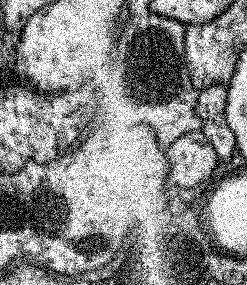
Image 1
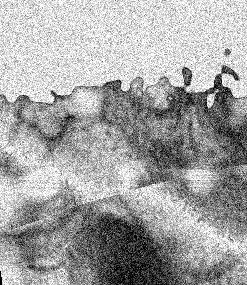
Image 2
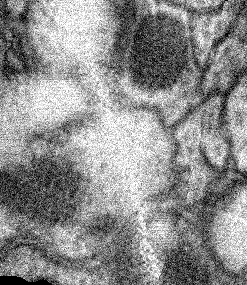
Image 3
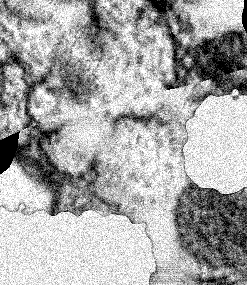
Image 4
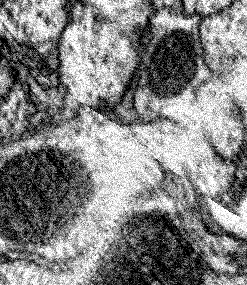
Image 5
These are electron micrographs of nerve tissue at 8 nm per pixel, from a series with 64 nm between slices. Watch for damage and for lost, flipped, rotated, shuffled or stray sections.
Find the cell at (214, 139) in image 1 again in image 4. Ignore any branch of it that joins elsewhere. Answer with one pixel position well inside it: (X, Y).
(10, 123)

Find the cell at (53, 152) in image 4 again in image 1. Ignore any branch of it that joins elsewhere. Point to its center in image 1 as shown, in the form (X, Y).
(193, 158)

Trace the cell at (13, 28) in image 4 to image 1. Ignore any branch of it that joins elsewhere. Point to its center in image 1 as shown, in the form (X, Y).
(212, 51)

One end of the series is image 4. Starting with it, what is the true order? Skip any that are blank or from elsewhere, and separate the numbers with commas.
4, 5, 2, 3, 1

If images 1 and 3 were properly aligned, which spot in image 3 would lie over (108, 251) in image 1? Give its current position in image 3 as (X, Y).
(112, 234)

